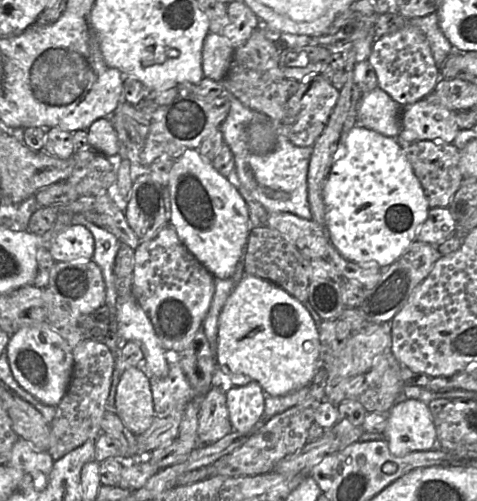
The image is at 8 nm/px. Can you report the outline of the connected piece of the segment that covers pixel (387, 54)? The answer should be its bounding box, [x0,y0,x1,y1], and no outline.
[368,25,439,106]

